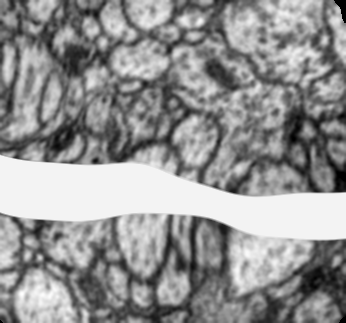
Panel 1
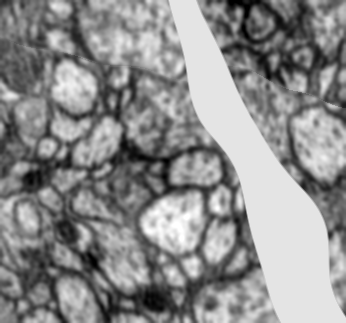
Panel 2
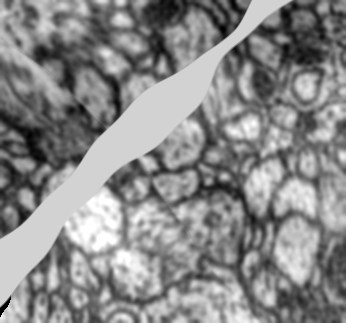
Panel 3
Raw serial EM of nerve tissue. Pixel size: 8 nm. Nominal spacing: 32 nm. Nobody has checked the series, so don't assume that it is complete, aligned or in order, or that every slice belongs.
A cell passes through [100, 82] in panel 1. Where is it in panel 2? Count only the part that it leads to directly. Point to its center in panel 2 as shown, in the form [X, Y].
[64, 178]

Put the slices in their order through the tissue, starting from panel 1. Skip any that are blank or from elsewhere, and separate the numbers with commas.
1, 2, 3

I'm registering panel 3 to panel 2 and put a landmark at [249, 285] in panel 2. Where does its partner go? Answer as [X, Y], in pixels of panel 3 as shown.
[25, 38]

